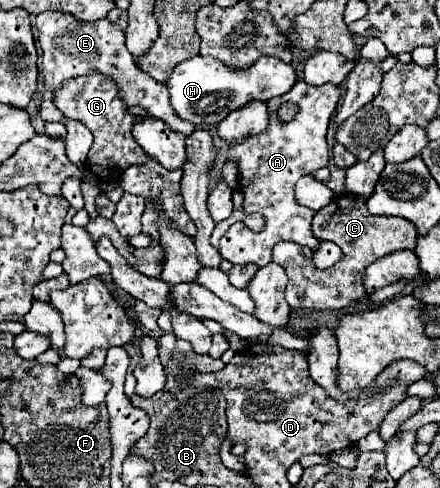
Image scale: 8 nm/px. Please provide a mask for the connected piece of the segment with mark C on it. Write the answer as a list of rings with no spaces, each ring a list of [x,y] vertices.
[[[342,194],[334,196],[328,206],[316,212],[314,216],[314,234],[320,240],[330,240],[344,250],[344,256],[336,262],[336,266],[328,270],[320,270],[314,266],[308,268],[288,268],[288,262],[284,262],[284,244],[274,248],[274,260],[278,260],[280,266],[284,266],[288,274],[288,288],[286,288],[286,300],[288,304],[296,308],[312,308],[312,310],[340,310],[350,306],[352,302],[360,300],[366,290],[362,286],[364,270],[376,262],[378,258],[392,254],[396,250],[410,248],[414,250],[418,232],[406,218],[396,216],[372,216],[366,208],[366,196],[354,196],[354,194]]]

